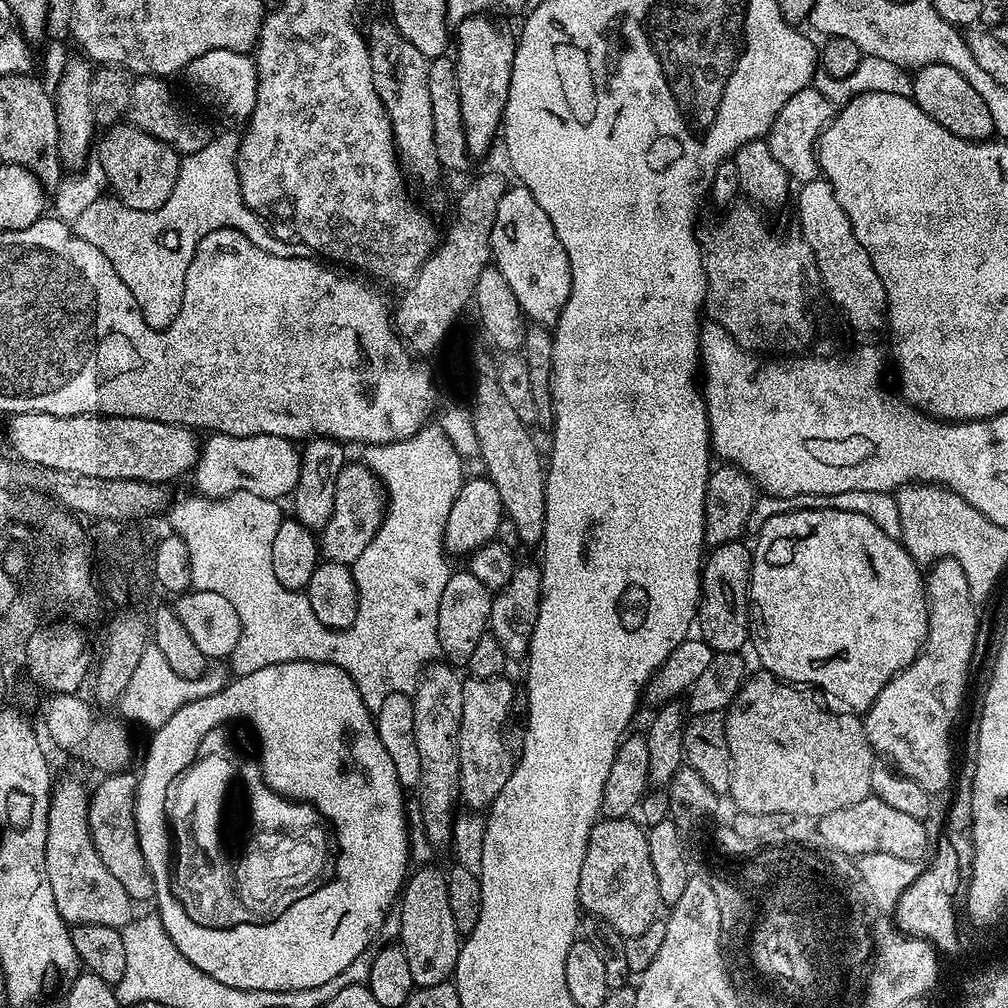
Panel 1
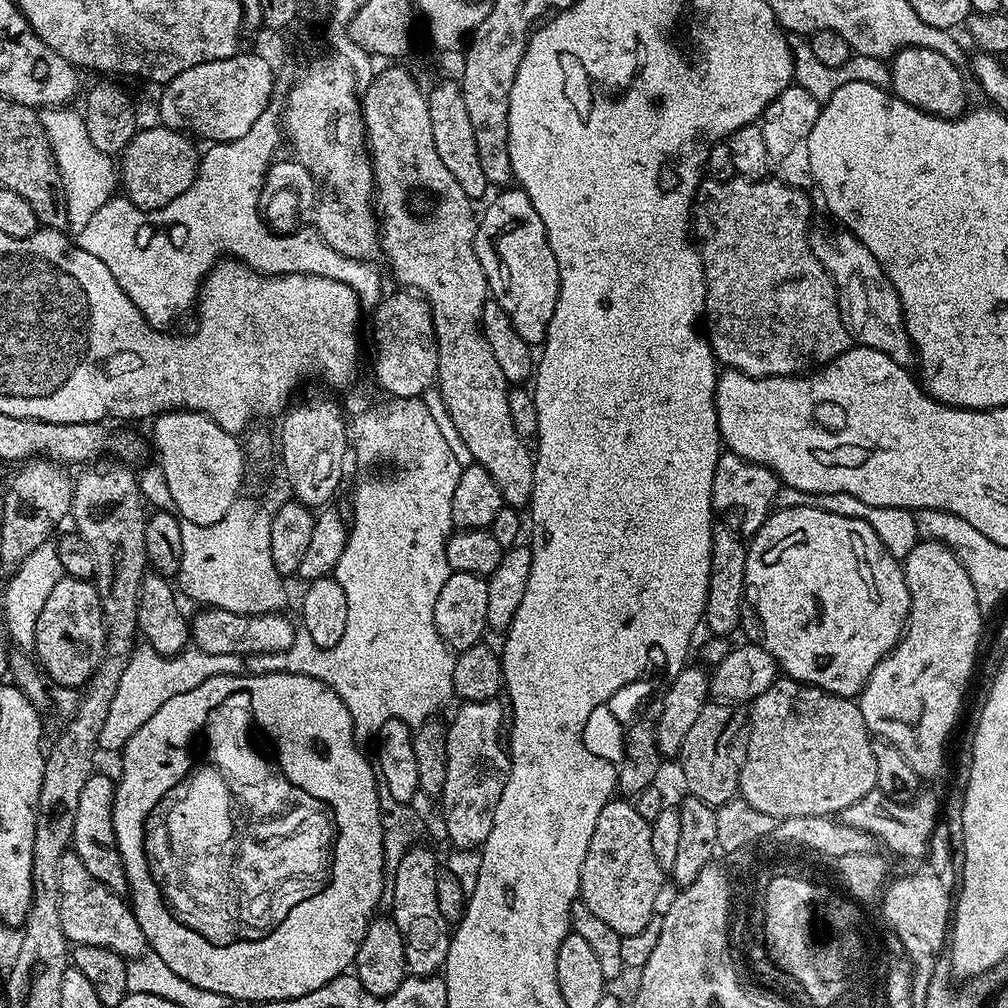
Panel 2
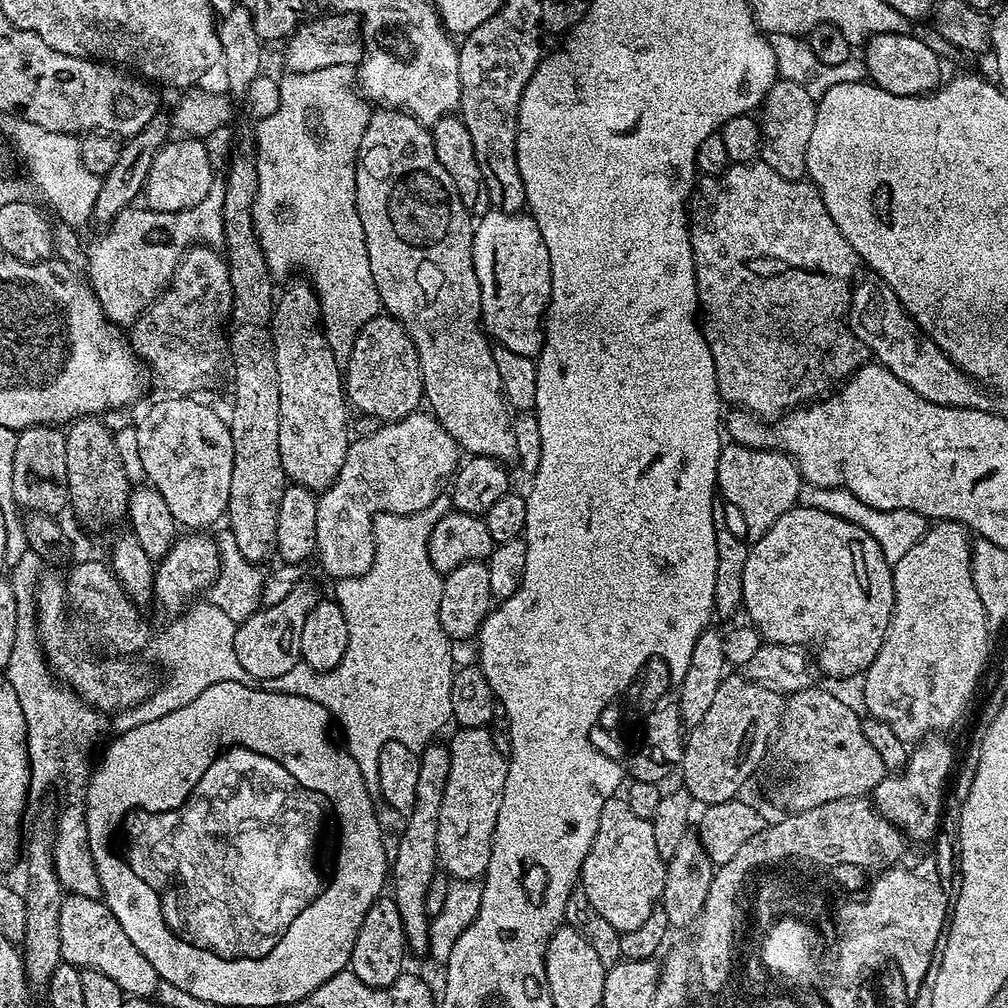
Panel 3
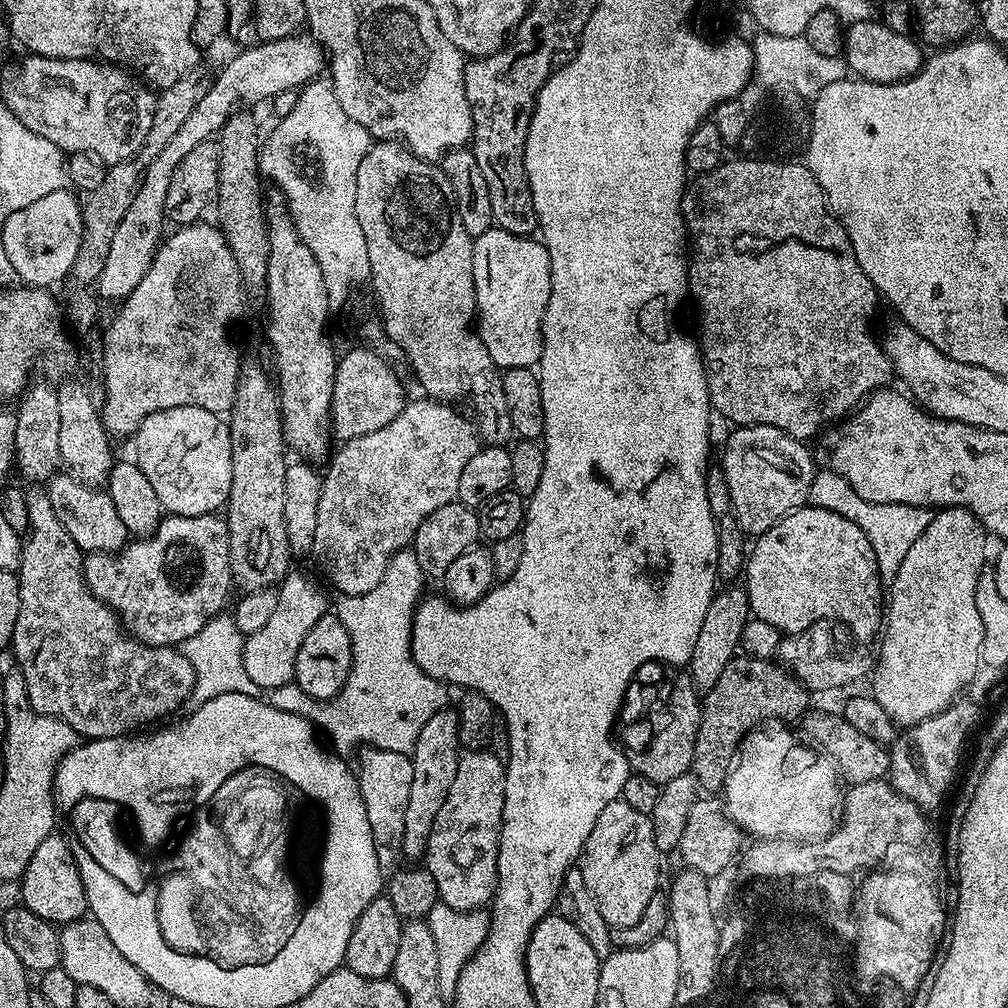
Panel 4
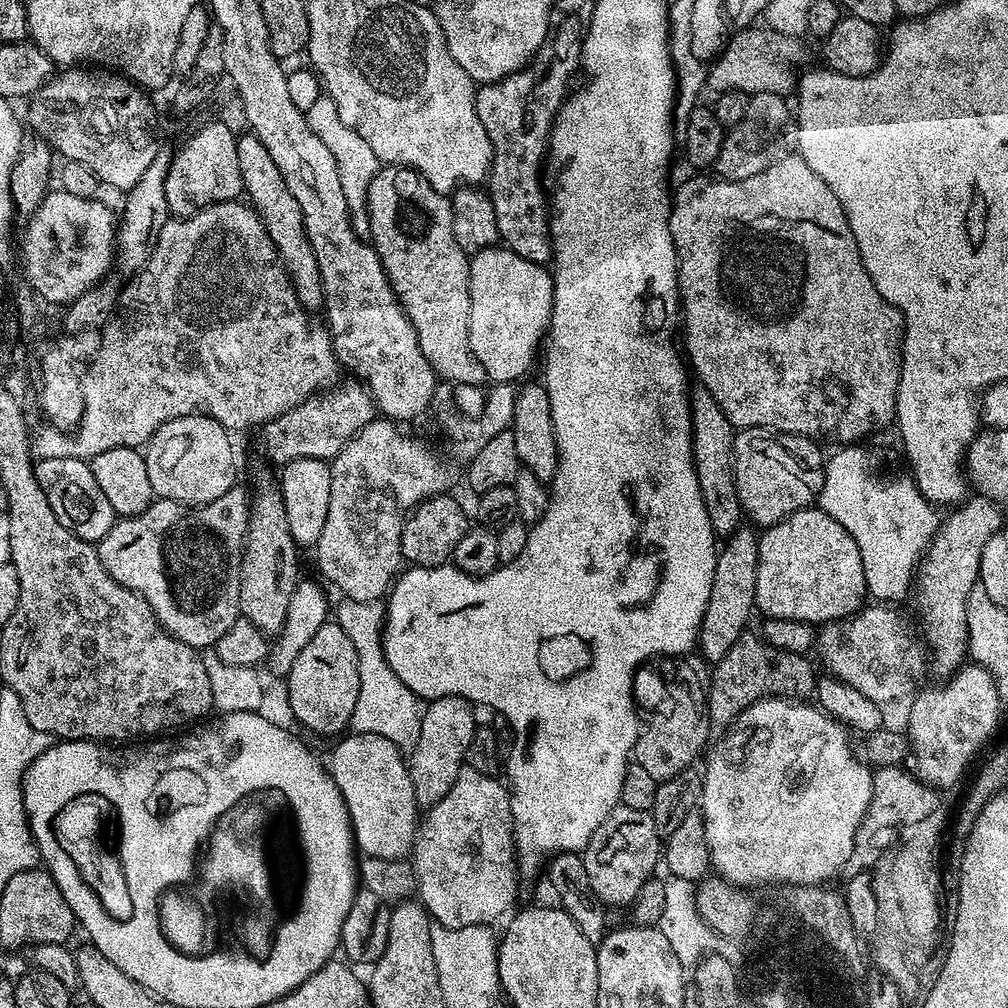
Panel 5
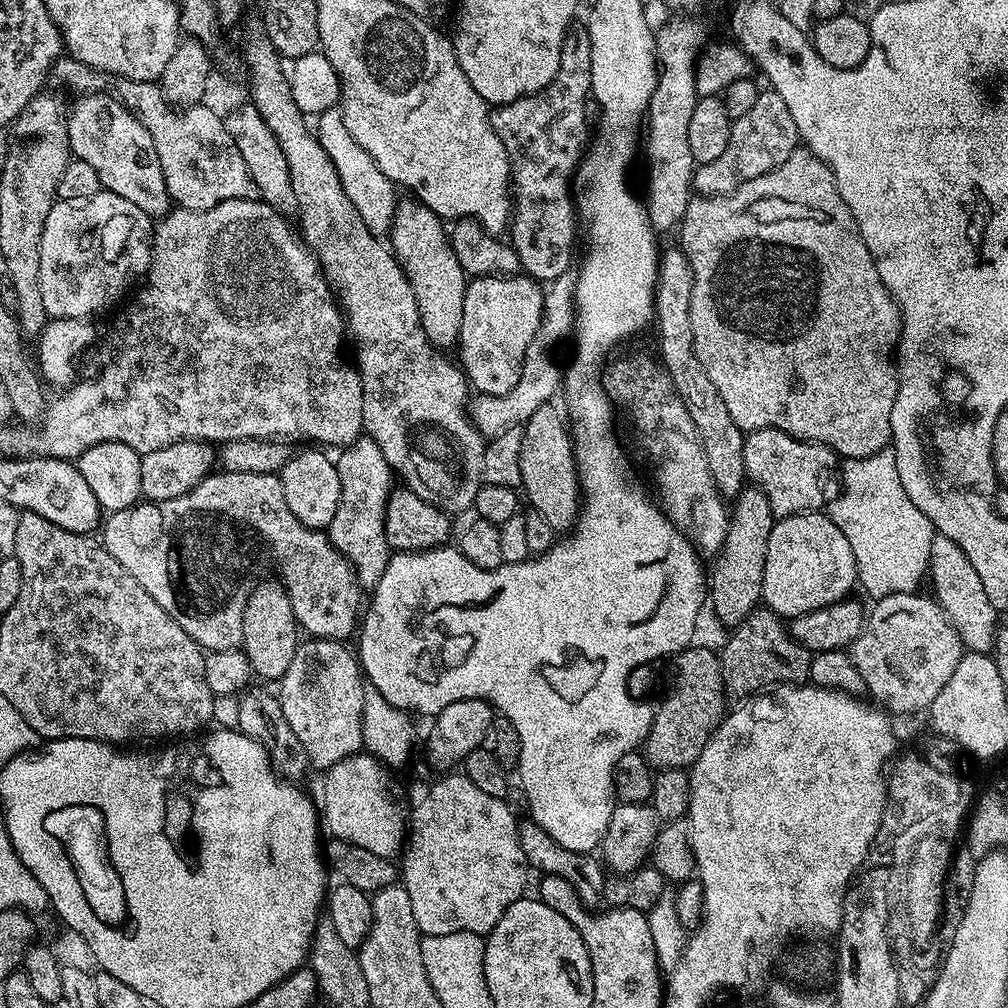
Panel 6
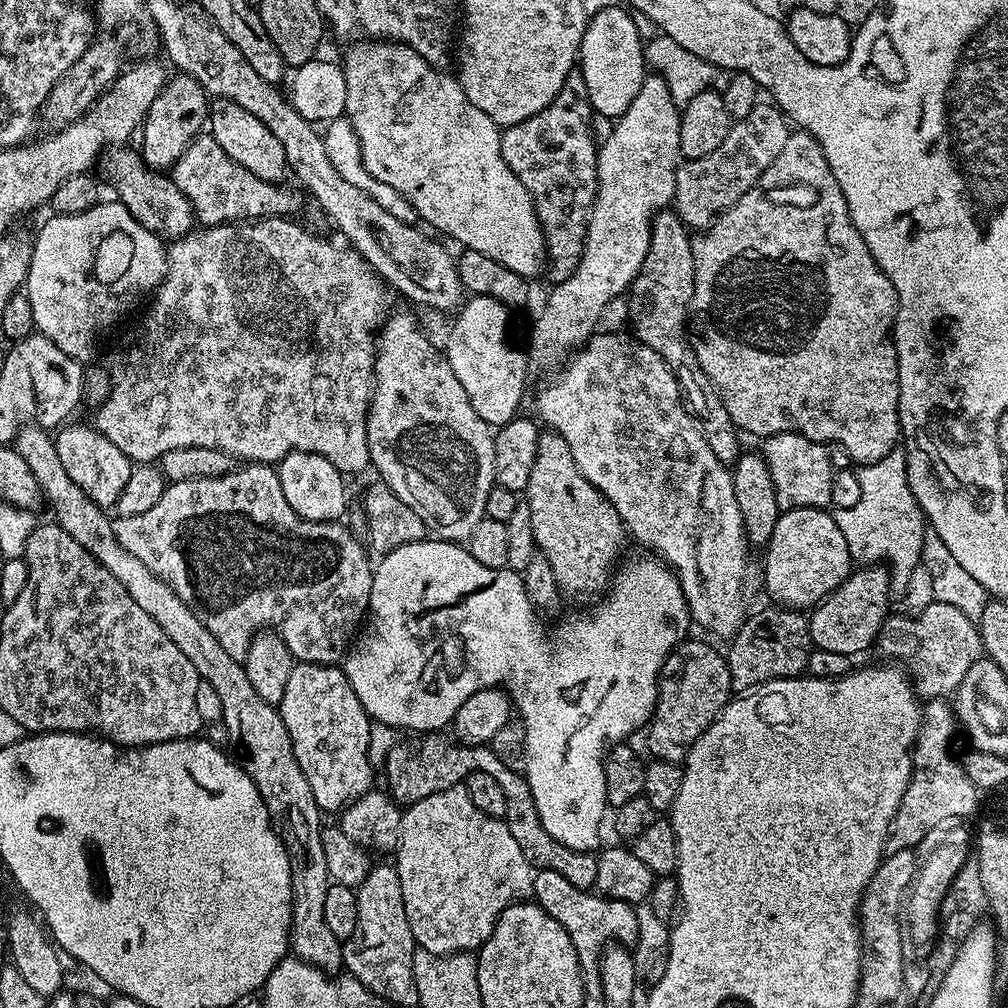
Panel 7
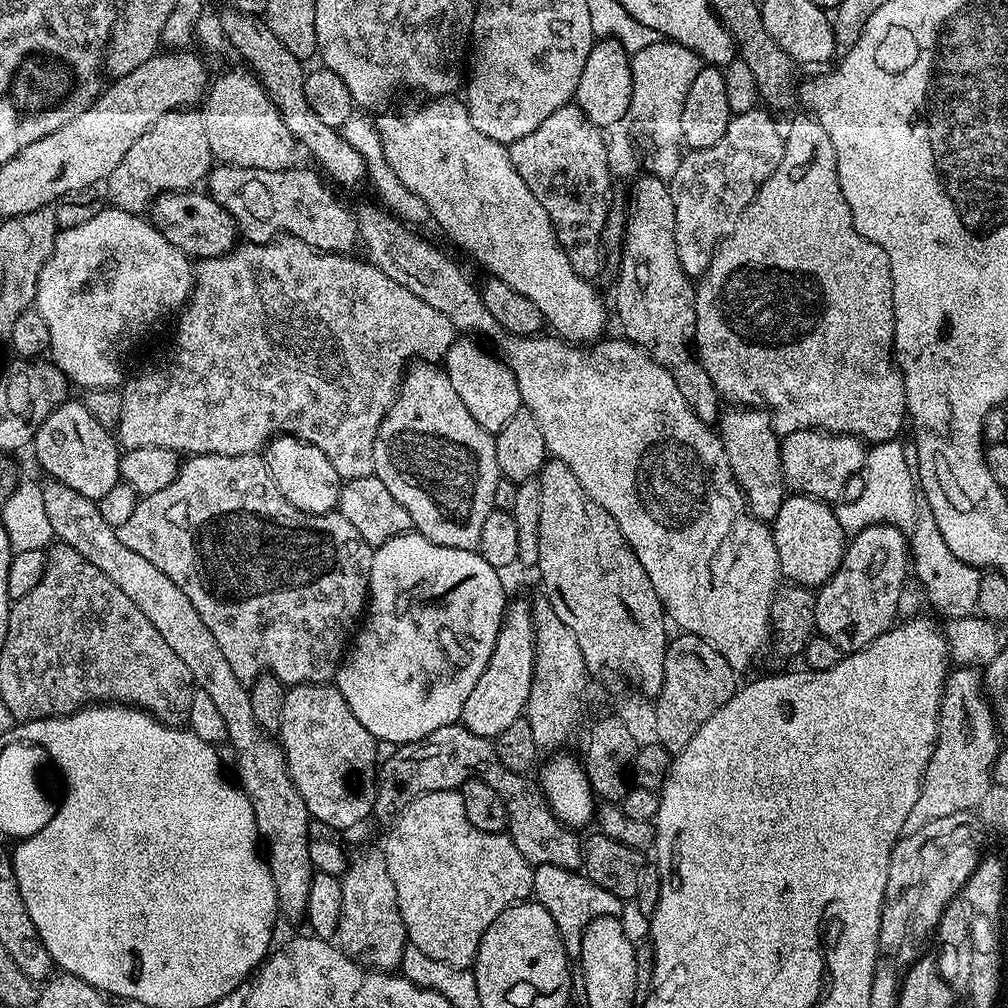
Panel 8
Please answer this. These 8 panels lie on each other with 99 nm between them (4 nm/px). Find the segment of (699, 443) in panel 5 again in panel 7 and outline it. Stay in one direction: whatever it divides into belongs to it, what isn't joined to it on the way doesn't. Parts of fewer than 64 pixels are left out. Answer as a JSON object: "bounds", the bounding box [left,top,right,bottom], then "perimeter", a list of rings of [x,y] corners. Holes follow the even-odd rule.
{"bounds":[628,207,742,466],"perimeter":[[[671,207],[664,208],[657,212],[652,219],[652,233],[650,234],[650,248],[646,250],[646,258],[640,267],[640,273],[632,279],[632,287],[628,300],[628,316],[632,319],[631,331],[636,339],[641,340],[654,354],[666,362],[666,366],[674,374],[674,378],[680,387],[680,394],[684,398],[684,407],[696,420],[696,425],[702,430],[702,438],[706,438],[706,446],[714,450],[714,458],[718,458],[723,464],[732,466],[742,454],[740,448],[741,433],[738,431],[736,423],[726,414],[726,406],[720,397],[720,389],[716,388],[706,378],[706,370],[698,366],[698,358],[694,354],[690,343],[690,309],[692,306],[692,295],[694,294],[694,254],[692,246],[693,237],[690,235],[687,224],[682,222],[682,218]]]}

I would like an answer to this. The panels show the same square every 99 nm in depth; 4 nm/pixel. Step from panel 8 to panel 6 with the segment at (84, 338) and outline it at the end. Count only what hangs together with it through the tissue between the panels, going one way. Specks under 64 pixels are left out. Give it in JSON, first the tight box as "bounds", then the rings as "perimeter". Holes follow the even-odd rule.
{"bounds":[38,190,152,320],"perimeter":[[[101,190],[97,196],[92,196],[89,200],[73,202],[70,200],[57,199],[56,205],[46,214],[46,226],[42,226],[42,246],[40,247],[40,257],[38,258],[38,282],[40,283],[40,293],[42,294],[42,306],[48,312],[49,317],[54,320],[83,320],[92,318],[95,312],[103,310],[107,304],[112,304],[128,288],[131,280],[139,281],[147,273],[152,265],[152,241],[150,239],[150,218],[134,202],[126,202],[126,198],[118,198],[118,194]]]}

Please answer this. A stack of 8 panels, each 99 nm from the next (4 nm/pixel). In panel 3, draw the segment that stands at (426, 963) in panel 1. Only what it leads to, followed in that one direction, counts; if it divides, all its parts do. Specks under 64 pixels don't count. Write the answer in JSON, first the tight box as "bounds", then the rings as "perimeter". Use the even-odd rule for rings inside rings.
{"bounds":[390,743,450,953],"perimeter":[[[443,743],[429,744],[419,753],[419,757],[418,790],[414,793],[414,806],[407,813],[405,828],[397,844],[398,854],[390,863],[390,888],[393,888],[391,891],[398,906],[398,914],[402,914],[404,943],[409,953],[427,953],[430,948],[432,926],[426,898],[431,879],[438,871],[438,814],[442,810],[442,794],[446,794],[446,778],[450,778],[450,754]]]}

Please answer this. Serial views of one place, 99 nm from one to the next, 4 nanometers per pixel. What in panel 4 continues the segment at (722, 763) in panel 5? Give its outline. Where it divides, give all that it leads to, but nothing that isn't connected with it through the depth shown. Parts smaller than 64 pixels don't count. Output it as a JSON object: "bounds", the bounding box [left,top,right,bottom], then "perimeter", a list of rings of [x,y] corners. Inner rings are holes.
{"bounds":[722,726,845,842],"perimeter":[[[761,726],[745,736],[739,746],[740,753],[728,770],[728,777],[724,779],[722,803],[729,820],[747,835],[749,832],[752,838],[819,842],[835,830],[841,819],[845,798],[842,788],[840,792],[842,780],[831,759],[825,758],[815,747],[807,748],[790,729],[784,727],[788,726]]]}

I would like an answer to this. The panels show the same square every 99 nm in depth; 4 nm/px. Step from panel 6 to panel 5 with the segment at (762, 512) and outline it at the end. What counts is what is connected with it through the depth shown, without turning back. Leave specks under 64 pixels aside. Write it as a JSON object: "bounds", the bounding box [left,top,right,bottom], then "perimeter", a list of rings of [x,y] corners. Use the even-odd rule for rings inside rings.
{"bounds":[698,526,760,662],"perimeter":[[[741,526],[723,541],[716,553],[714,582],[710,586],[710,602],[700,623],[698,652],[705,660],[715,662],[726,658],[730,646],[745,635],[748,619],[756,608],[756,579],[758,578],[758,546],[760,541],[751,527]]]}

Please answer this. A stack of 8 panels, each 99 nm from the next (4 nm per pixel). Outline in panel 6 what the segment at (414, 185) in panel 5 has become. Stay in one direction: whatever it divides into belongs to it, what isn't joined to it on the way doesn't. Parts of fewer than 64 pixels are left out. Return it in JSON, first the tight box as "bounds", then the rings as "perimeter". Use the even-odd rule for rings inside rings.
{"bounds":[390,199,469,350],"perimeter":[[[401,199],[396,205],[390,229],[390,247],[414,290],[426,338],[433,346],[444,350],[447,344],[455,345],[460,339],[462,302],[469,281],[462,266],[458,266],[445,221],[419,200],[407,199]]]}

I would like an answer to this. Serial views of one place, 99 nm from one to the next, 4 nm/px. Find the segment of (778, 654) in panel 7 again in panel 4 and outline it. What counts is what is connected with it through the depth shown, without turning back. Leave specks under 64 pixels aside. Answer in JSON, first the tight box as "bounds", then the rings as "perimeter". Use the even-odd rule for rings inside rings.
{"bounds":[690,655,809,789],"perimeter":[[[736,655],[702,700],[698,738],[690,769],[692,775],[698,778],[701,789],[723,789],[724,779],[728,777],[728,770],[745,736],[769,722],[803,717],[809,711],[808,699],[808,689],[779,663]]]}

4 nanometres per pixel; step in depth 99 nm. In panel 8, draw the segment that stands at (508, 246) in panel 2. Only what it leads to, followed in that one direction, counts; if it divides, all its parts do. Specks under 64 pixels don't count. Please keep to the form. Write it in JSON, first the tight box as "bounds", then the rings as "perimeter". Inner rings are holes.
{"bounds":[442,338,522,434],"perimeter":[[[458,338],[442,358],[442,367],[448,373],[450,386],[454,386],[458,398],[462,398],[466,410],[470,410],[474,417],[474,422],[495,434],[502,430],[502,426],[506,426],[506,422],[510,422],[510,418],[514,418],[522,406],[518,382],[503,359],[497,358],[491,351],[483,352],[475,342],[472,338]]]}

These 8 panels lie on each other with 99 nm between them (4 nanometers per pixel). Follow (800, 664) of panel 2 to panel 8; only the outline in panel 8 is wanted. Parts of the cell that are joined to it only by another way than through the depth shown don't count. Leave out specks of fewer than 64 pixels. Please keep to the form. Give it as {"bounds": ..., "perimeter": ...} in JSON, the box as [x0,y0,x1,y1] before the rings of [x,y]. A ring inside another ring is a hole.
{"bounds":[770,495,846,590],"perimeter":[[[785,495],[778,514],[770,521],[770,527],[778,550],[780,574],[785,581],[816,590],[838,570],[844,557],[846,533],[831,503],[812,496]]]}

